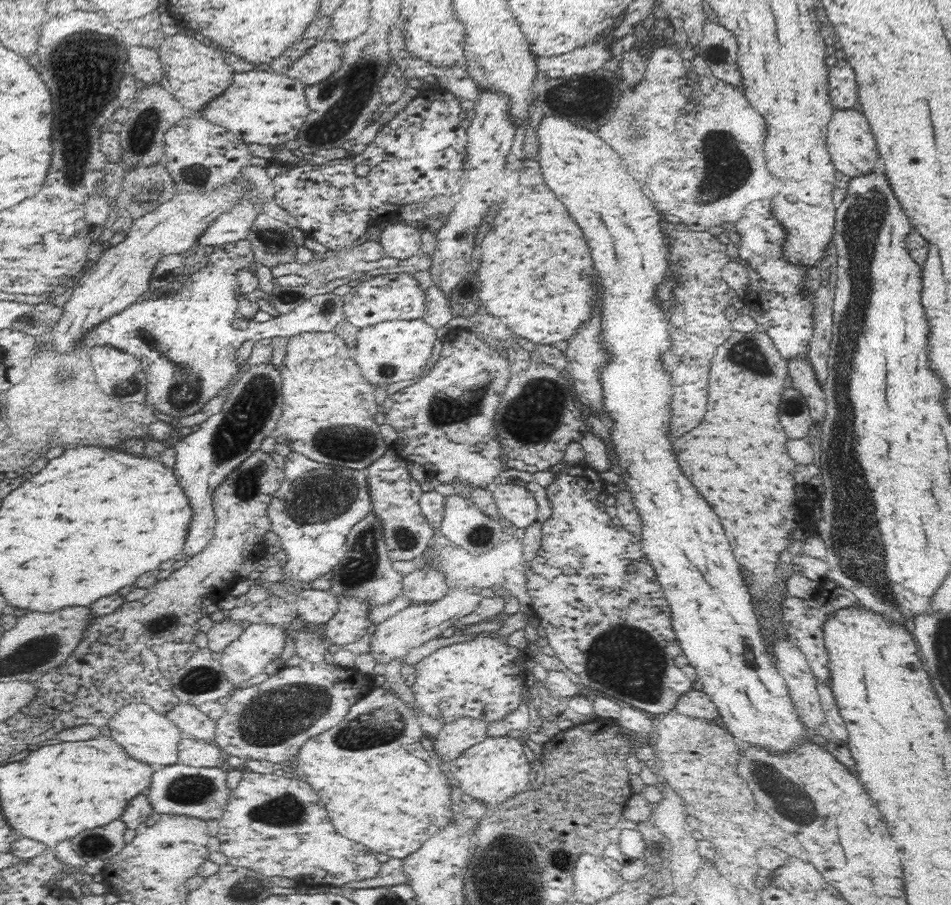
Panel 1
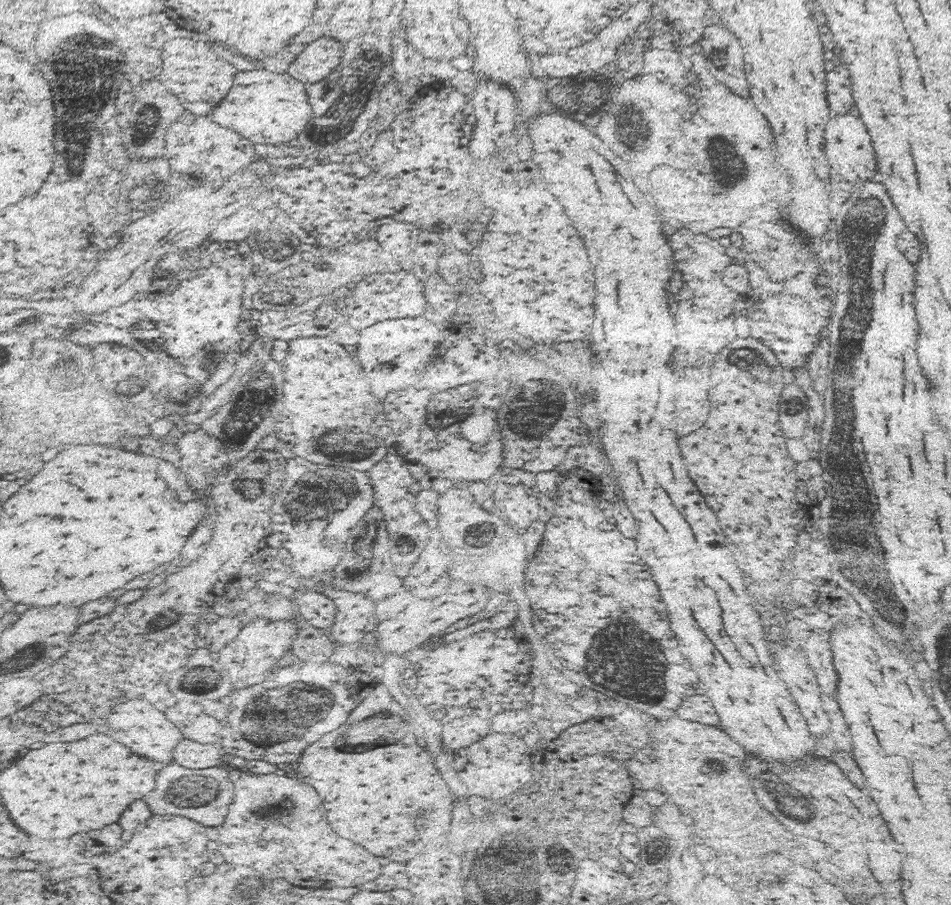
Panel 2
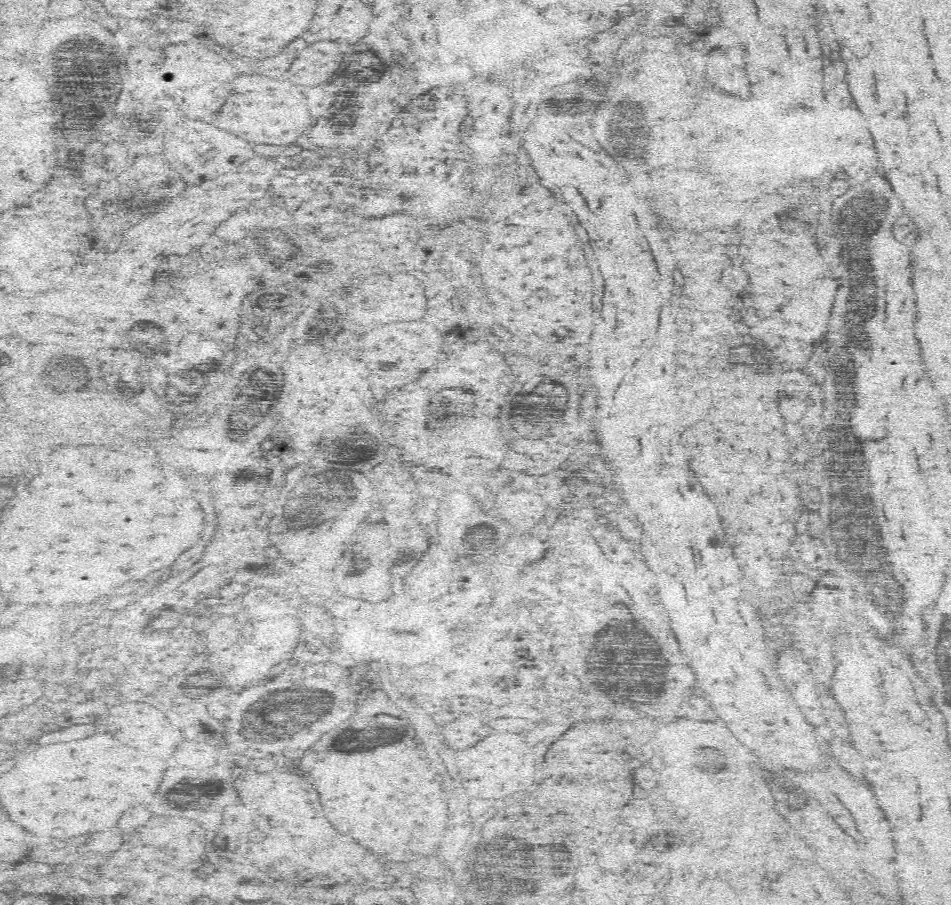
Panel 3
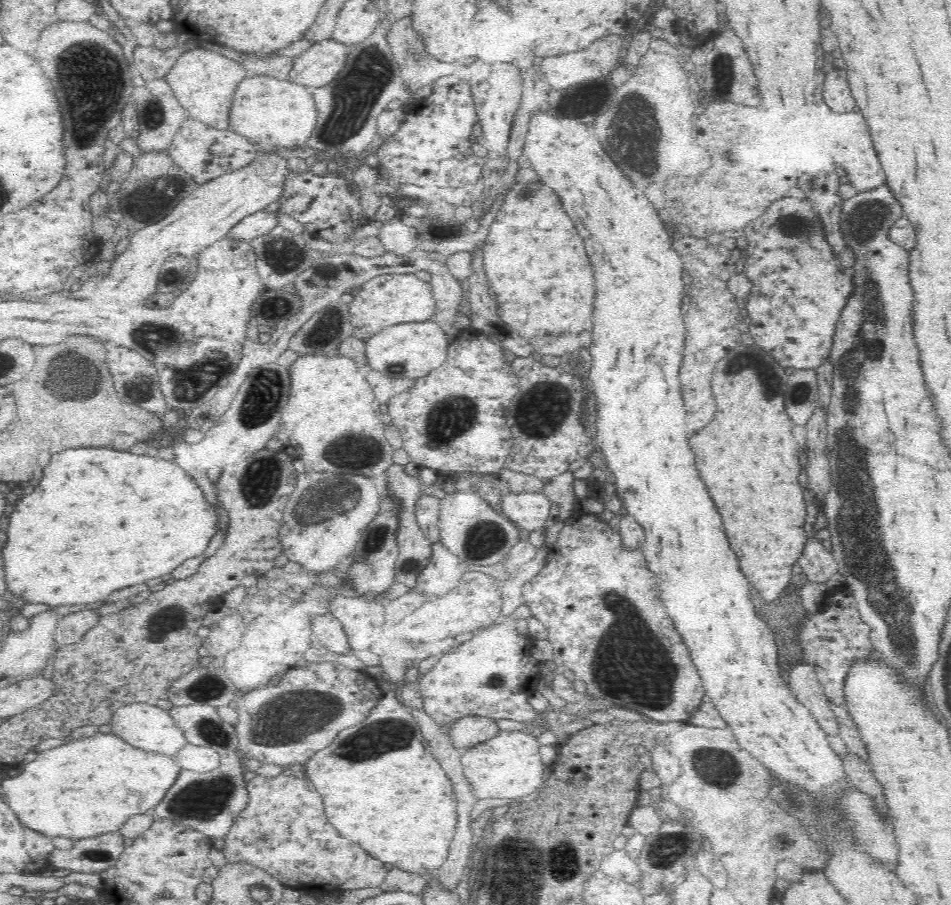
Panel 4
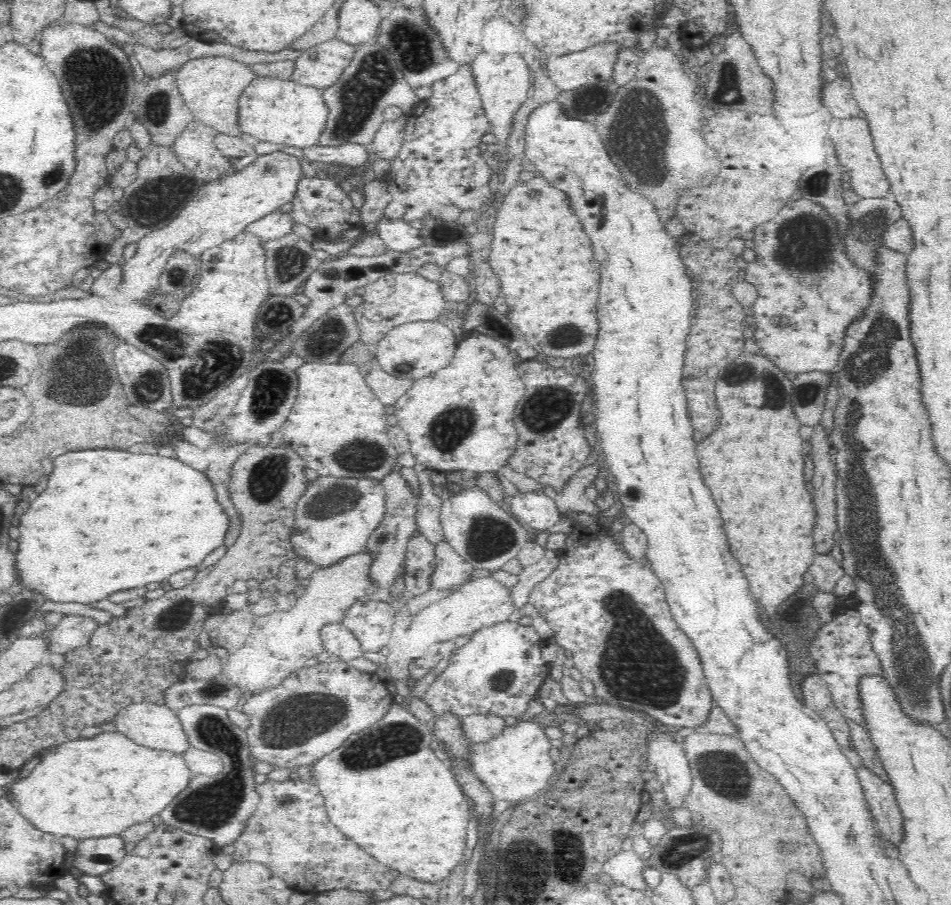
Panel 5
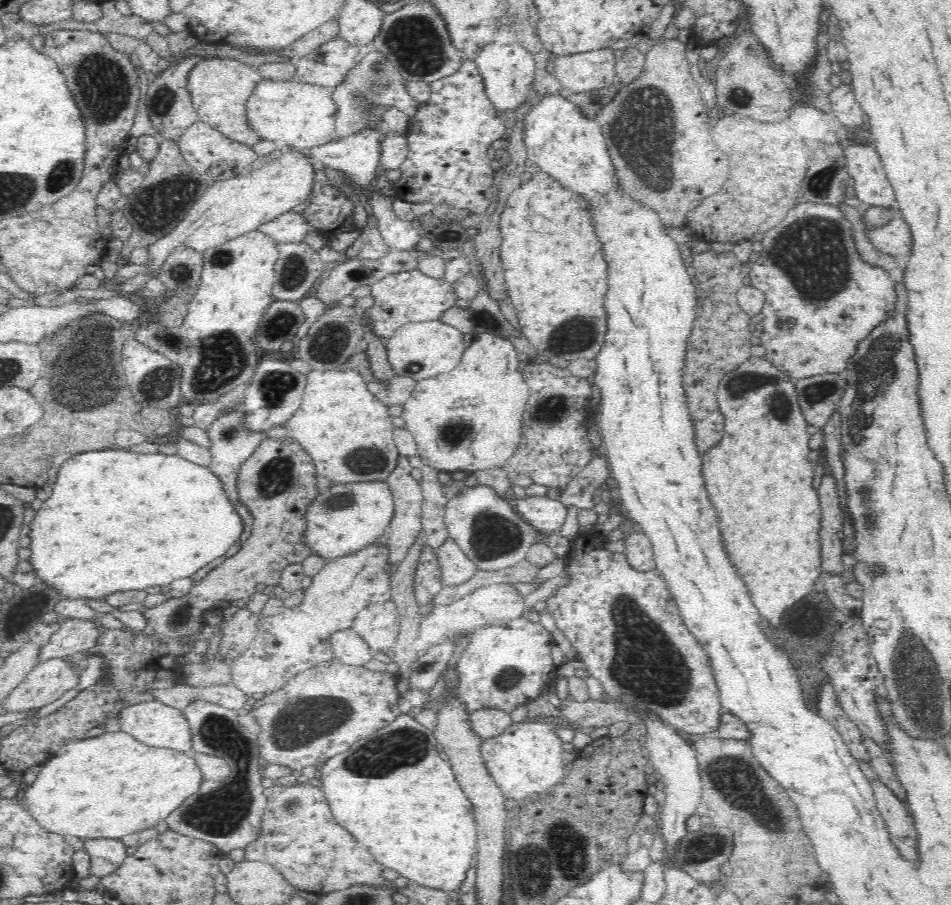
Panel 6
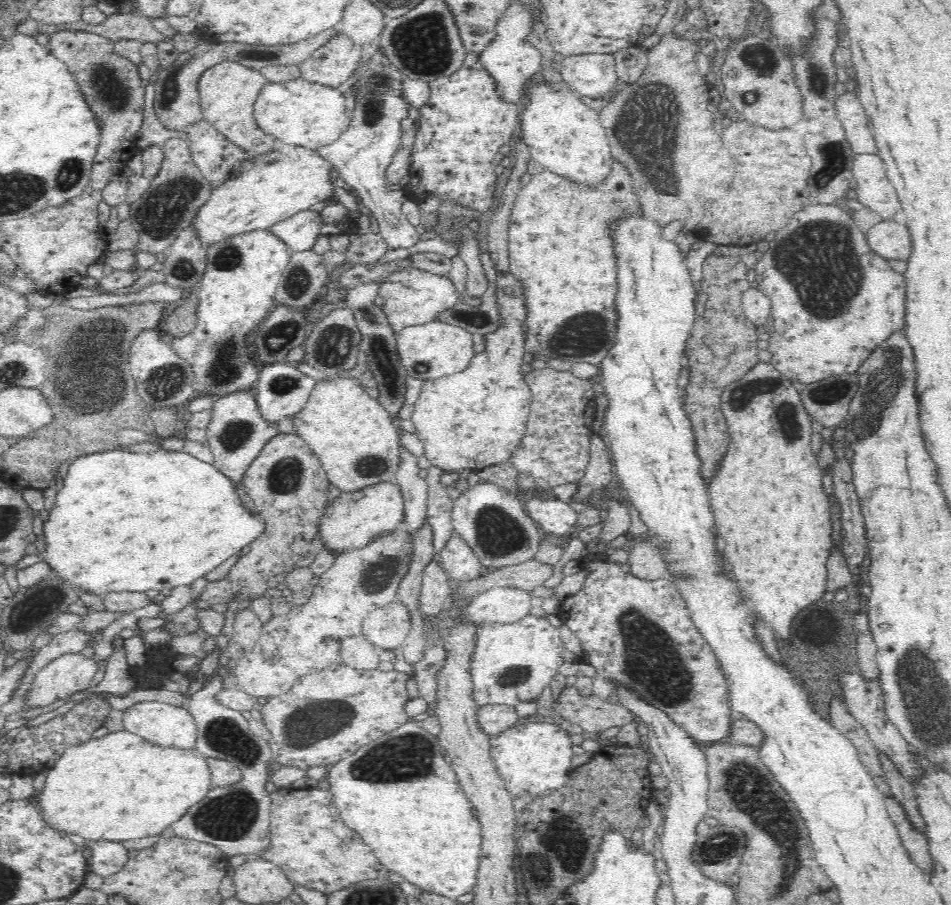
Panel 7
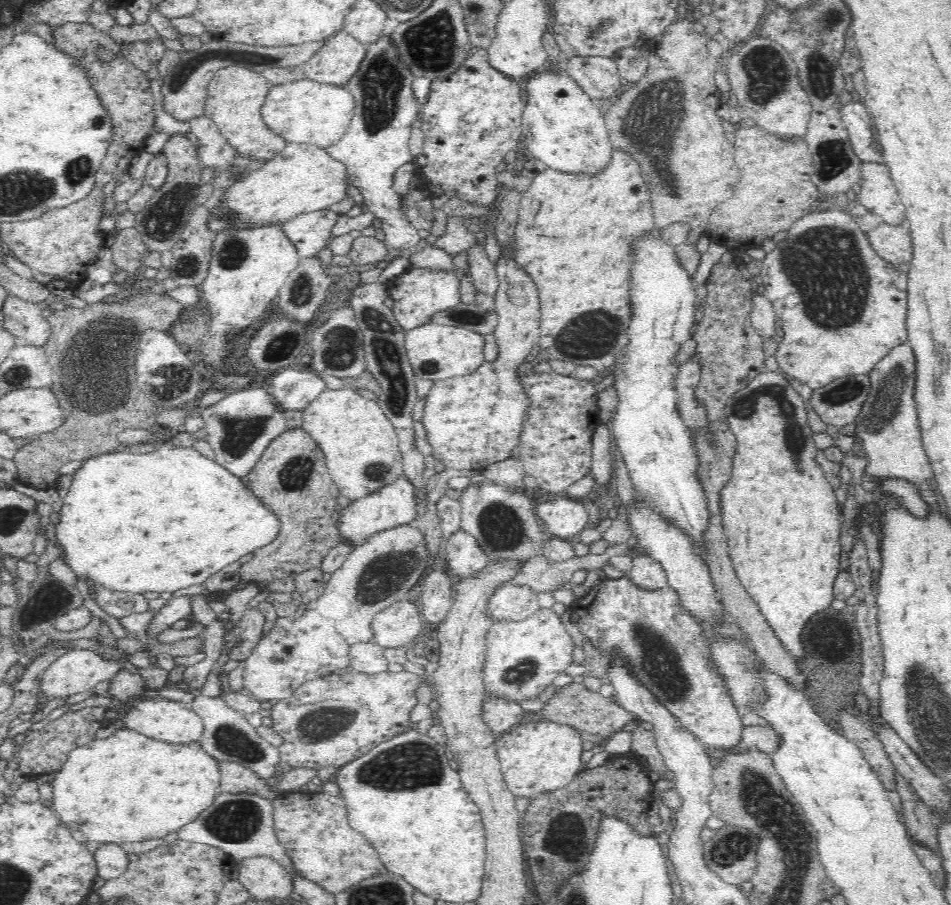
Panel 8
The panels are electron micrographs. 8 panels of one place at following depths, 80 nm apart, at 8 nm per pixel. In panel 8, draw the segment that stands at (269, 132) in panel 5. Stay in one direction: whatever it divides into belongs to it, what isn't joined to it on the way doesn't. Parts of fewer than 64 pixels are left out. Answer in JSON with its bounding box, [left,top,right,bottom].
[260,80,354,149]

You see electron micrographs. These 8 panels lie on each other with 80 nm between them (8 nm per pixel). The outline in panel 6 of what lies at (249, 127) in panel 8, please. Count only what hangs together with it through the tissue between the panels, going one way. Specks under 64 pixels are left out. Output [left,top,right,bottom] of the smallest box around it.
[185,55,260,146]

